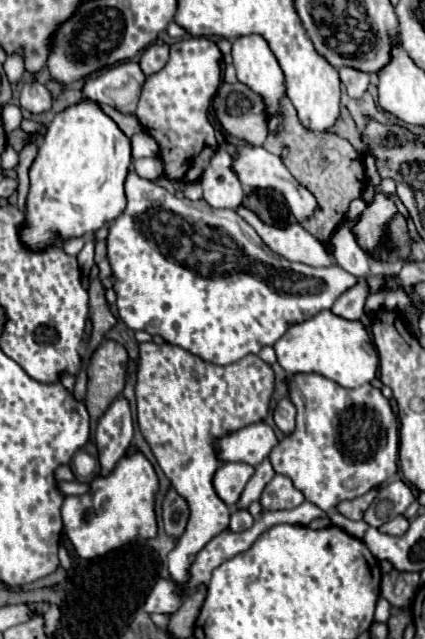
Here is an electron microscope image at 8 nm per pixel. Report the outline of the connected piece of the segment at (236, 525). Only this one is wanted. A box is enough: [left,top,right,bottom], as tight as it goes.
[229,509,253,531]

